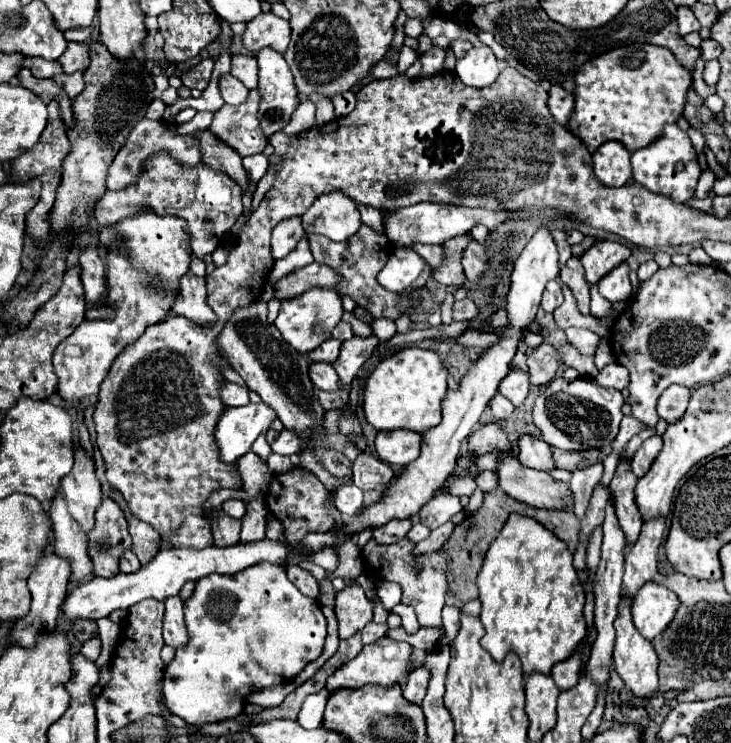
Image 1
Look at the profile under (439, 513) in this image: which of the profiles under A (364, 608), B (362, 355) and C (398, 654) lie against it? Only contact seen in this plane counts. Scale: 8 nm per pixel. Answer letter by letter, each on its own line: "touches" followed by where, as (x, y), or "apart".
A: apart
B: apart
C: apart

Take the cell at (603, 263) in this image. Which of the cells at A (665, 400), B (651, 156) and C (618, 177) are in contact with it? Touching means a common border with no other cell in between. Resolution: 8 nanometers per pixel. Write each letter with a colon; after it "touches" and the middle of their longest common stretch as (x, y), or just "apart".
A: apart
B: apart
C: apart

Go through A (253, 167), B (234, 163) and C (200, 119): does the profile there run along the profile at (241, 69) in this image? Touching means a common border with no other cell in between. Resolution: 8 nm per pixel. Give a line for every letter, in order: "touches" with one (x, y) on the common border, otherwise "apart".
A: apart
B: apart
C: apart

